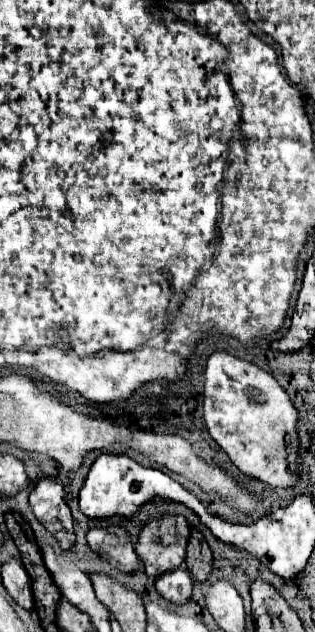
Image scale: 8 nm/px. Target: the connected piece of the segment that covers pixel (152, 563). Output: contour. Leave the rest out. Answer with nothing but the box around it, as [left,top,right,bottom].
[136,516,190,578]

